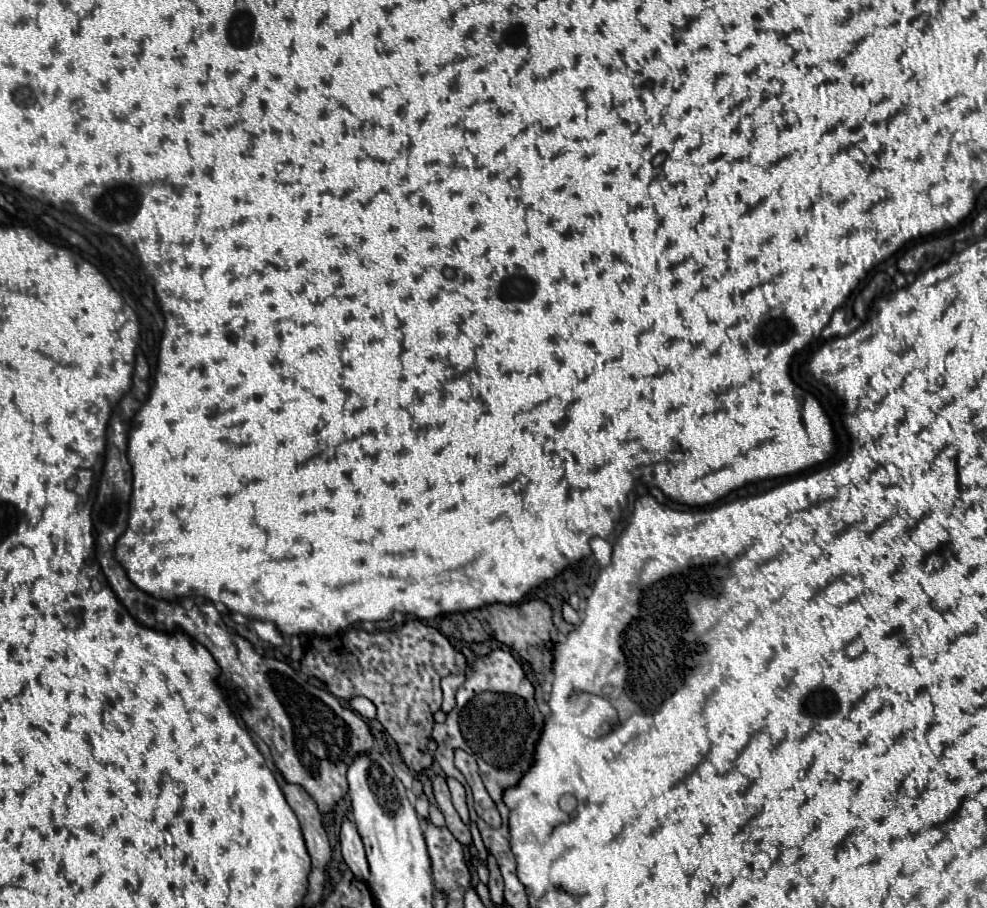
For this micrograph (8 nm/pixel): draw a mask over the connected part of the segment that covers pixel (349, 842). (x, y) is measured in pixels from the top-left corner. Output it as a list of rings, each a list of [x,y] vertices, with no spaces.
[[[343,816],[339,842],[341,842],[341,854],[347,862],[347,866],[353,870],[353,874],[357,878],[367,880],[369,878],[369,864],[365,858],[365,848],[363,848],[363,842],[361,842],[361,836],[359,836],[355,824],[347,816]]]

